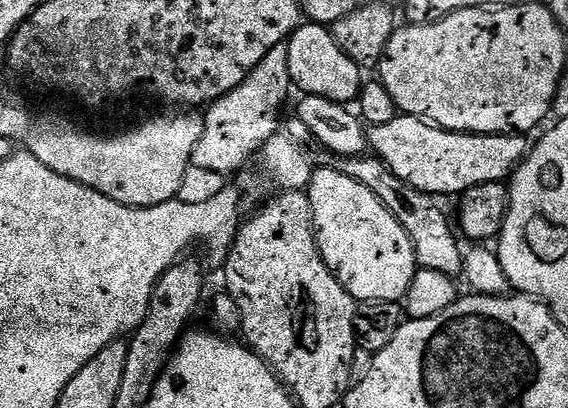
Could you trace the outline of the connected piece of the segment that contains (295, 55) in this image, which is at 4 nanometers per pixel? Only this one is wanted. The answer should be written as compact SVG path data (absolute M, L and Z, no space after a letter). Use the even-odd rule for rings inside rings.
M304 22L295 28L288 45L289 77L303 95L325 97L329 101L347 105L358 100L361 68L342 51L332 32L324 24ZM351 99L351 100L350 100Z

